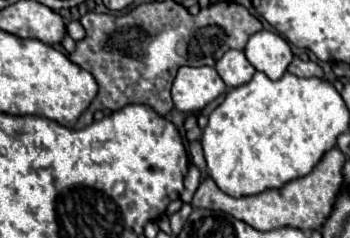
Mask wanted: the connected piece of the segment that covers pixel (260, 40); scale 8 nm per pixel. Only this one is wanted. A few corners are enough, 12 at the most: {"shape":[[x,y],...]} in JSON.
{"shape":[[274,31],[250,35],[244,53],[254,69],[280,79],[294,57]]}

